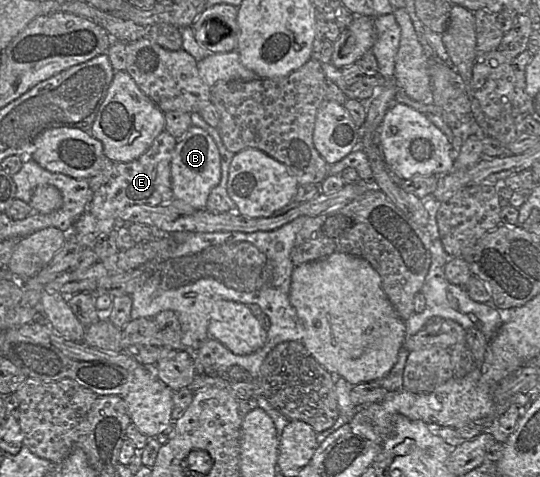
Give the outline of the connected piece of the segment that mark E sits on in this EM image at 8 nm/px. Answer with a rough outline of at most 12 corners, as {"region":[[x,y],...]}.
{"region":[[164,130],[139,158],[114,162],[67,233],[83,248],[117,228],[125,207],[175,199],[177,141]]}

